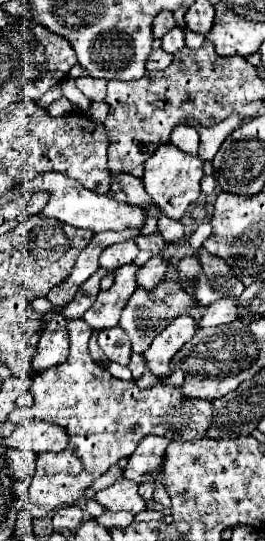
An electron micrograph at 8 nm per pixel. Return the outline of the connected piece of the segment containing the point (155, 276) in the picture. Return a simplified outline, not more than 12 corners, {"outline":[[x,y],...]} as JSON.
{"outline":[[168,255],[154,257],[140,269],[138,285],[150,291],[170,267]]}

